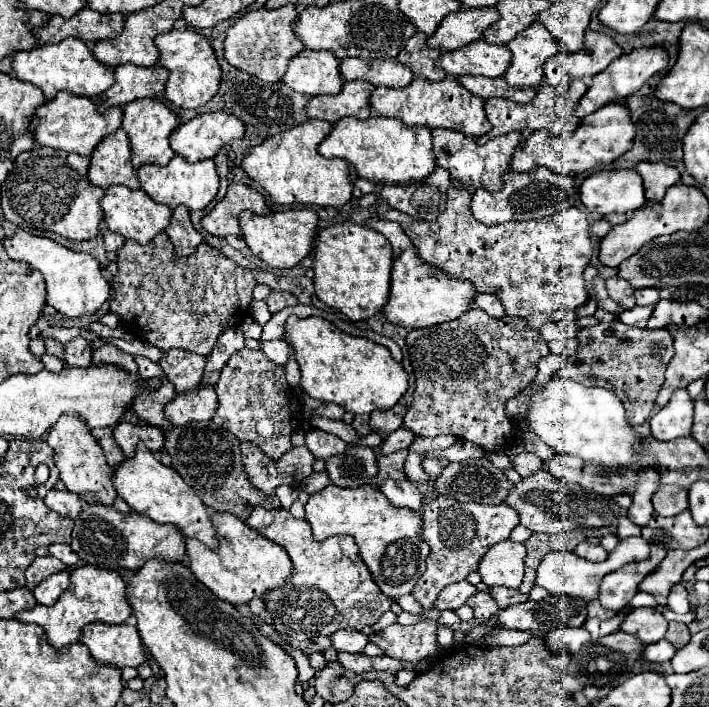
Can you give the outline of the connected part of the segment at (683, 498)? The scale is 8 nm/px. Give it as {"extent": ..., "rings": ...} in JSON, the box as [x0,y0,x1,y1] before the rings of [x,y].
{"extent":[653,485,687,517],"rings":[[[661,485],[653,495],[653,509],[661,517],[671,517],[687,509],[687,491],[671,485]]]}

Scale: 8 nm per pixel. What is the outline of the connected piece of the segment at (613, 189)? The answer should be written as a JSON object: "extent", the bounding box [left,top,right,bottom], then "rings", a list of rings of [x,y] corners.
{"extent":[579,169,645,213],"rings":[[[617,169],[617,171],[599,171],[589,175],[579,189],[581,203],[597,213],[631,213],[645,203],[643,183],[635,169]]]}

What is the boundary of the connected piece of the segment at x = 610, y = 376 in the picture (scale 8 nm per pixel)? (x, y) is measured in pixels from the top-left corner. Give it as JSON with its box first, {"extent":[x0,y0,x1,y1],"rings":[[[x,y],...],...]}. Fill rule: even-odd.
{"extent":[555,321,673,425],"rings":[[[611,321],[585,327],[583,337],[579,337],[579,331],[575,337],[583,347],[579,349],[577,345],[577,353],[567,357],[563,367],[555,375],[571,377],[583,385],[605,387],[623,401],[631,425],[641,425],[643,421],[647,421],[655,409],[655,397],[659,393],[659,387],[663,385],[663,373],[667,367],[665,357],[673,355],[673,345],[667,329],[637,329],[627,327],[619,321]],[[655,341],[659,341],[659,345]],[[641,343],[651,345],[647,345],[647,349],[641,349]]]}

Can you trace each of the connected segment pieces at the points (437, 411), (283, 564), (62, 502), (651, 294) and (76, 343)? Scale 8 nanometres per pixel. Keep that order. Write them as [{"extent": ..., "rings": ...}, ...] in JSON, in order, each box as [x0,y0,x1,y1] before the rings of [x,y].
[{"extent":[407,309,549,451],"rings":[[[479,309],[467,311],[463,317],[425,329],[413,329],[407,335],[407,347],[415,373],[415,399],[407,411],[407,429],[415,435],[435,437],[451,433],[459,439],[471,441],[485,451],[495,447],[509,447],[519,433],[505,413],[505,403],[519,395],[537,375],[537,363],[549,353],[549,347],[537,329],[531,329],[521,317],[491,317]]]},{"extent":[187,513,293,605],"rings":[[[211,513],[213,525],[219,537],[219,549],[213,551],[197,539],[187,539],[189,567],[195,577],[209,587],[219,599],[231,605],[247,605],[255,597],[263,597],[267,591],[281,589],[291,581],[293,561],[283,547],[265,539],[261,533],[251,529],[247,523],[231,513]]]},{"extent":[45,489,83,517],"rings":[[[51,489],[45,495],[45,505],[49,509],[53,509],[55,513],[63,515],[63,517],[77,517],[81,511],[83,501],[79,499],[79,495],[71,493],[71,491],[59,491],[59,489]]]},{"extent":[635,289,661,305],"rings":[[[637,289],[635,299],[637,299],[637,305],[657,305],[661,301],[657,289]]]},{"extent":[63,337,91,367],"rings":[[[75,337],[65,343],[63,361],[69,367],[89,367],[91,365],[91,343],[83,337]]]}]

